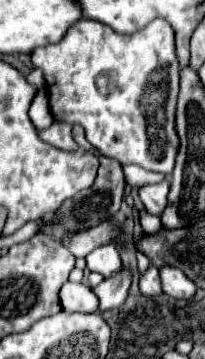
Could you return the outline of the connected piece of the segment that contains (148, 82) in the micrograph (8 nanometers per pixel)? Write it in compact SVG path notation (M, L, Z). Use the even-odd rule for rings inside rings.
M83 19L69 29L63 41L37 47L31 53L31 61L35 69L43 71L49 93L49 111L55 121L81 125L85 129L87 141L99 153L117 159L121 165L135 163L147 171L171 175L171 167L175 165L175 151L179 149L179 139L175 139L179 61L175 55L173 31L167 21L155 19L137 33L121 35L99 21Z

